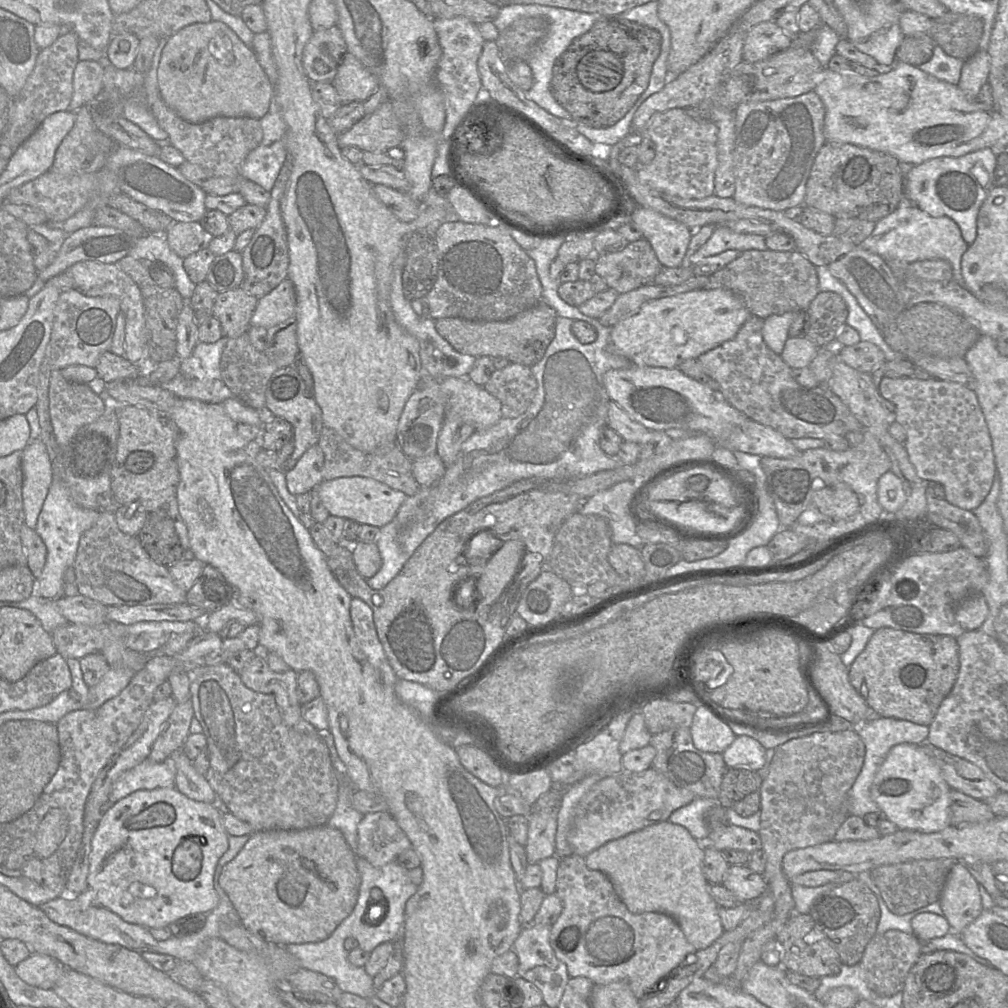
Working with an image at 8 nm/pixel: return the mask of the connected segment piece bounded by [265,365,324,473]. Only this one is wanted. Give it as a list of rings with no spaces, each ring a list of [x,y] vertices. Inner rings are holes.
[[[290,365],[279,368],[269,379],[266,386],[266,404],[276,417],[287,420],[293,427],[294,450],[291,456],[282,463],[279,471],[291,470],[300,457],[313,445],[317,444],[323,429],[322,412],[315,401],[313,390],[309,389],[299,373]]]

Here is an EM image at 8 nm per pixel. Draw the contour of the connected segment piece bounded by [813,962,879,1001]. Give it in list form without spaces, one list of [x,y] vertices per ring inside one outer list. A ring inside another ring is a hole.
[[[860,962],[851,966],[842,964],[841,970],[837,975],[820,978],[820,986],[813,995],[822,1001],[822,997],[829,990],[840,986],[852,988],[862,999],[876,998],[879,996],[870,989]]]

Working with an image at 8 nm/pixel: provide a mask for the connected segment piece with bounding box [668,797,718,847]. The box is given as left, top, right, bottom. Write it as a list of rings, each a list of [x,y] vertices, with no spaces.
[[[695,797],[689,804],[675,810],[668,821],[685,827],[703,847],[707,847],[709,829],[705,814],[717,803],[718,799]]]

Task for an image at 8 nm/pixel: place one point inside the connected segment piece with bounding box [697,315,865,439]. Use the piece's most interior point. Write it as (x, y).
(753, 379)

